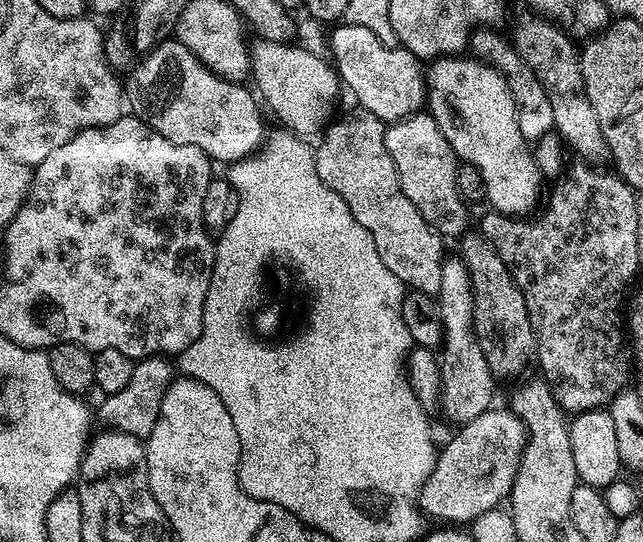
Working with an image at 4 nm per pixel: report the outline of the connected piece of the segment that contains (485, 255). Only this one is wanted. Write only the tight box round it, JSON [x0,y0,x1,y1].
[458,230,536,381]

